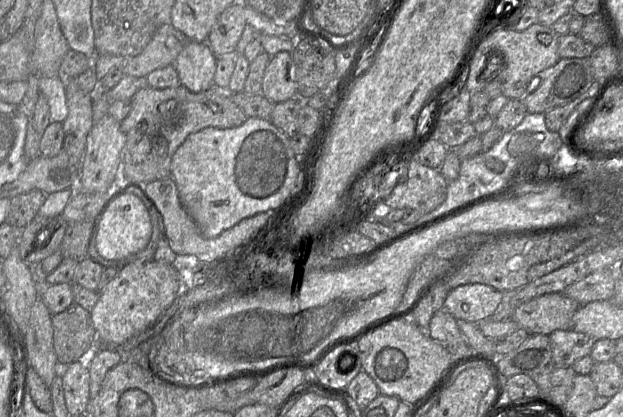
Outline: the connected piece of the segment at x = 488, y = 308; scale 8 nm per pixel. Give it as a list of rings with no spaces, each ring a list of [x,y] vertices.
[[[465,284],[451,289],[444,302],[446,311],[457,320],[480,323],[490,319],[504,293],[485,284]]]

